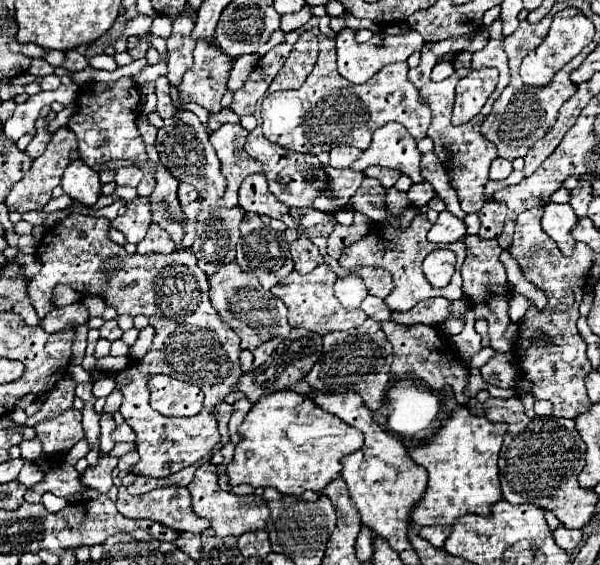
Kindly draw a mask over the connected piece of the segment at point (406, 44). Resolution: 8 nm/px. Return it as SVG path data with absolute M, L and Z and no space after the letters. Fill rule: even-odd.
M344 28L336 36L338 72L354 84L366 82L368 78L374 76L374 72L378 72L386 64L408 60L408 56L412 52L422 50L422 44L424 44L424 38L414 30L410 30L408 34L398 34L398 36L374 36L366 44L358 44L354 36L356 32L350 28Z

